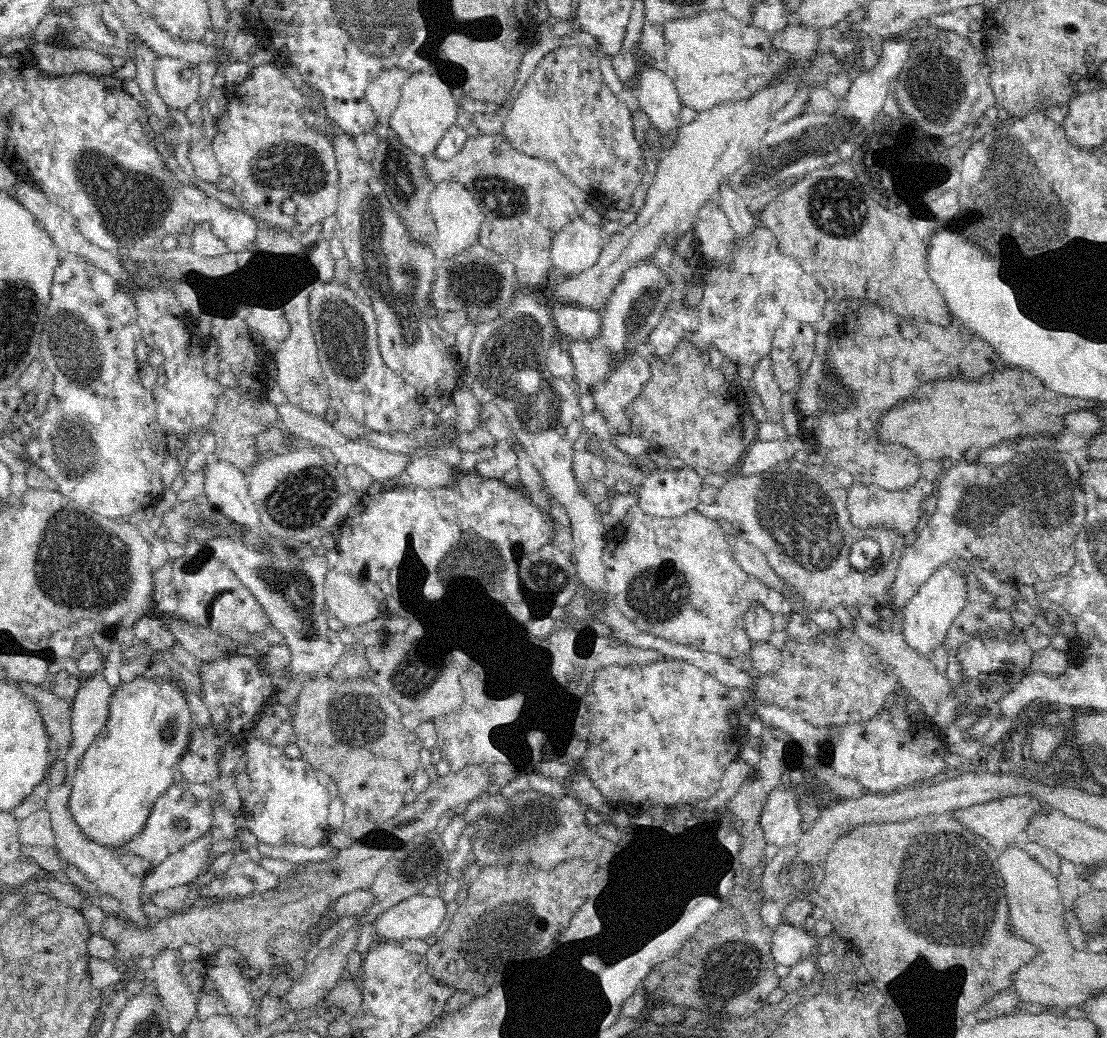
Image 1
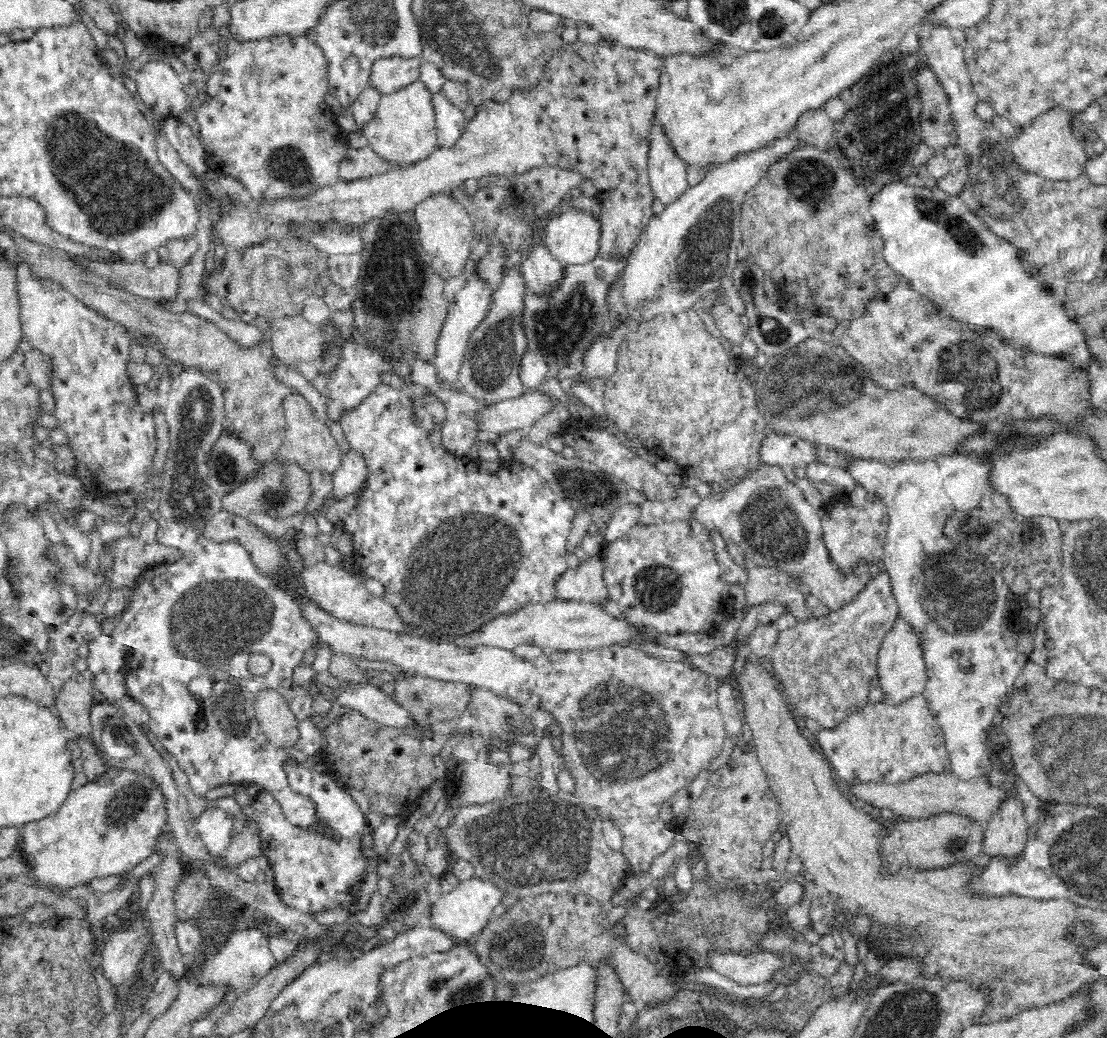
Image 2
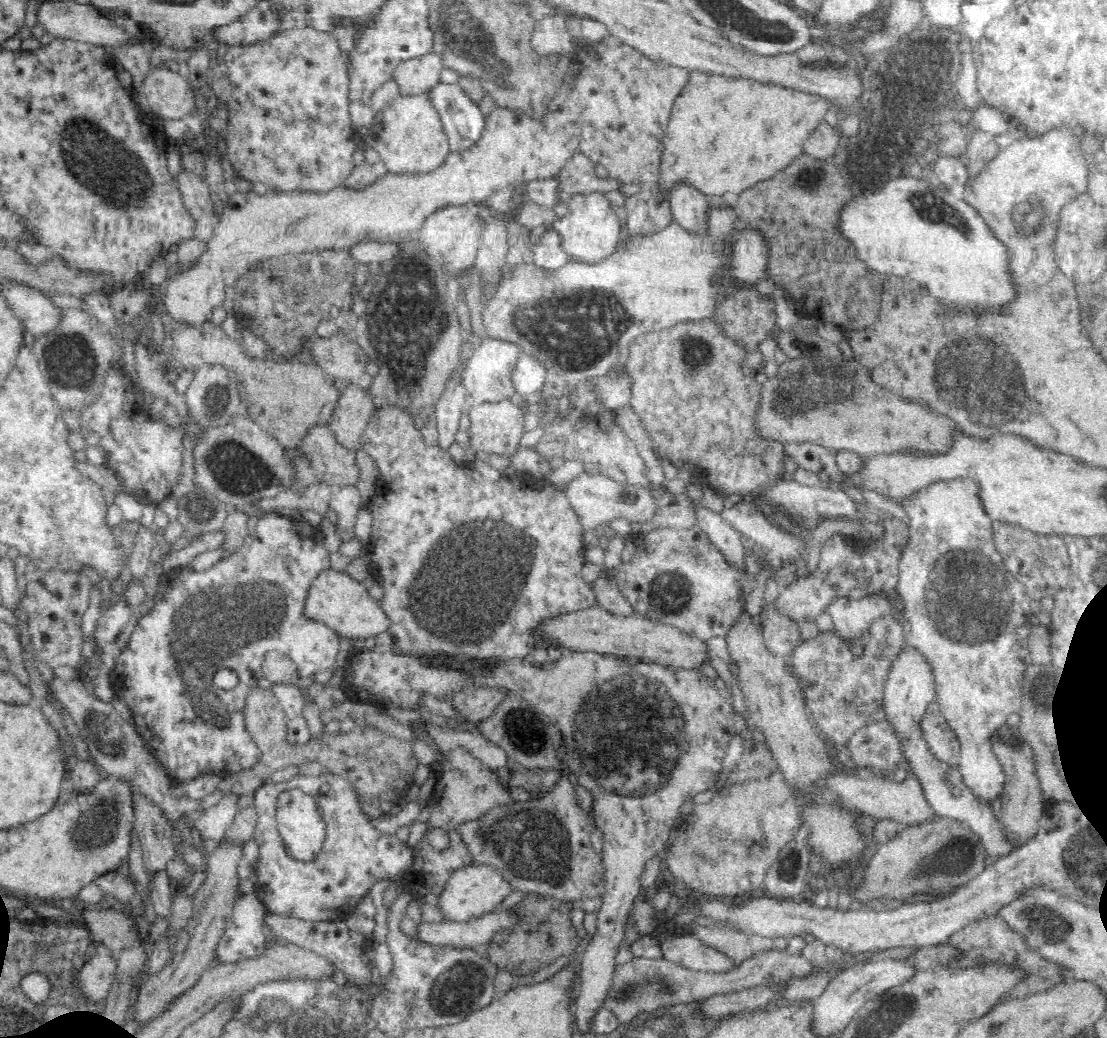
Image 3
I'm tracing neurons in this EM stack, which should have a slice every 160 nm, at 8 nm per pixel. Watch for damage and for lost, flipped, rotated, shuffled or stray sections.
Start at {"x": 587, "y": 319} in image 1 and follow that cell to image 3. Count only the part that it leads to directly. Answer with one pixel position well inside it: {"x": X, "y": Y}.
{"x": 549, "y": 257}

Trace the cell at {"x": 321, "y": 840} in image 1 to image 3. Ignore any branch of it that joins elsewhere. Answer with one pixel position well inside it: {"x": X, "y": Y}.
{"x": 357, "y": 856}

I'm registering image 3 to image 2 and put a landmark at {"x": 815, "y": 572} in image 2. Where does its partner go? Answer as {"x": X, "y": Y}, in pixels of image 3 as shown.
{"x": 827, "y": 576}

